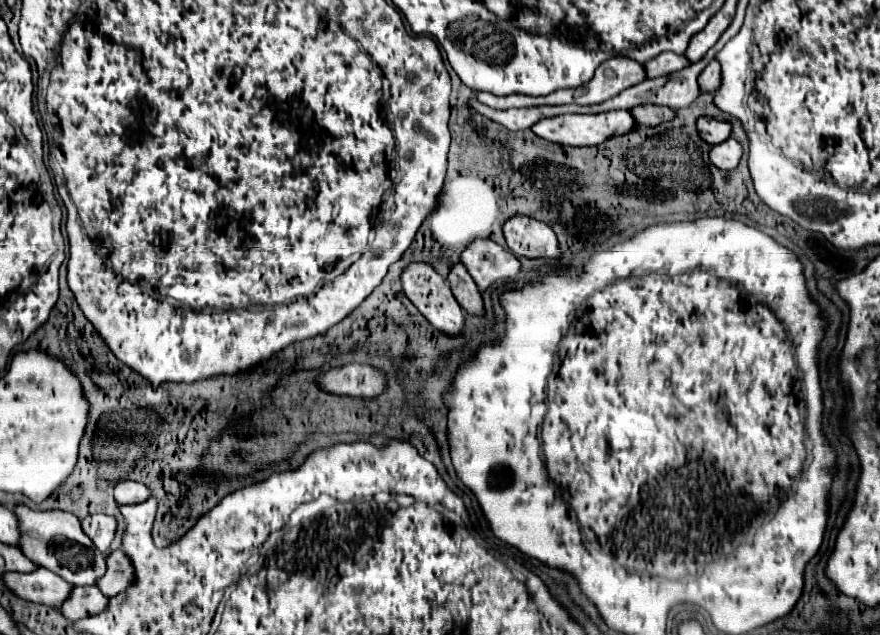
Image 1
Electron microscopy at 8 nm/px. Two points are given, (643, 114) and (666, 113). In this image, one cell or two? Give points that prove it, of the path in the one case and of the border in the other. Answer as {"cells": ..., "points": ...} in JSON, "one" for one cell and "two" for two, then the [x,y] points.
{"cells":"one","points":[[665,110]]}

